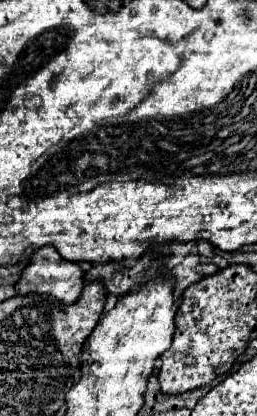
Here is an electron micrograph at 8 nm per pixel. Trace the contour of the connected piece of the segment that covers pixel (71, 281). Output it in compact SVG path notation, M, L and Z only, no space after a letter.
M42 246L30 256L28 266L16 282L16 292L52 294L54 298L72 304L78 300L84 286L82 274L84 272L76 262L64 260L56 248Z

